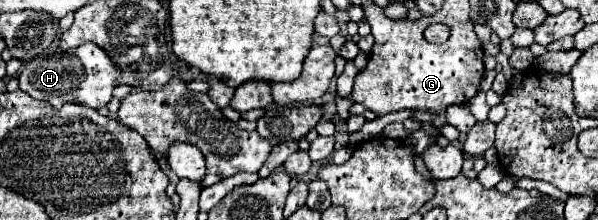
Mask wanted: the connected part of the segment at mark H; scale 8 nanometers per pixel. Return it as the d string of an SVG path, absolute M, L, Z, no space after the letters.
M82 44L78 48L62 50L60 46L52 50L52 54L38 56L26 64L22 74L18 76L20 80L20 90L30 94L36 100L48 100L54 108L62 108L66 102L74 104L84 104L90 108L102 108L108 106L112 100L112 92L118 86L118 66L98 48L96 44Z

